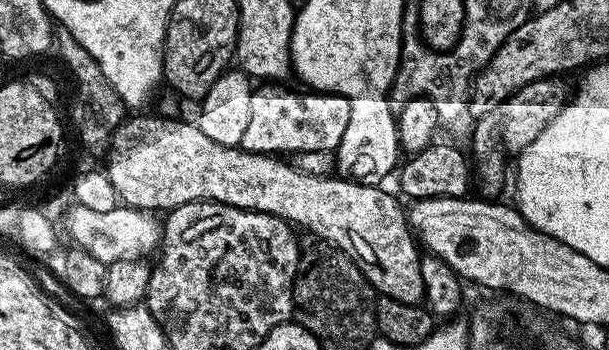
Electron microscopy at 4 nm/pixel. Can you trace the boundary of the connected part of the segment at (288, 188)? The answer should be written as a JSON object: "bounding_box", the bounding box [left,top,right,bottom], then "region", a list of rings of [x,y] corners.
{"bounding_box":[103,116,425,305],"region":[[[130,116],[115,131],[112,141],[109,143],[107,150],[107,158],[109,157],[109,166],[104,166],[103,172],[111,179],[111,187],[115,187],[118,198],[128,208],[139,209],[142,211],[168,211],[177,209],[180,205],[186,205],[192,201],[214,201],[215,203],[223,203],[230,205],[236,209],[250,209],[256,213],[270,213],[272,217],[279,217],[282,221],[289,222],[294,227],[302,225],[305,229],[310,229],[313,233],[318,233],[320,240],[327,245],[334,245],[339,251],[343,251],[349,256],[353,262],[359,267],[359,271],[363,271],[363,275],[369,280],[374,289],[382,297],[390,297],[391,299],[399,299],[399,303],[411,303],[412,305],[420,305],[425,299],[425,288],[423,287],[423,271],[421,270],[422,250],[419,248],[418,242],[415,240],[415,234],[409,227],[409,218],[406,210],[401,209],[401,205],[385,190],[385,187],[376,185],[361,185],[357,181],[342,179],[337,175],[328,177],[313,177],[309,173],[304,173],[294,168],[291,163],[286,160],[278,159],[276,156],[267,153],[248,153],[247,150],[238,148],[229,148],[220,146],[214,140],[203,135],[203,131],[197,123],[189,121],[164,121],[161,117],[133,117]]]}

